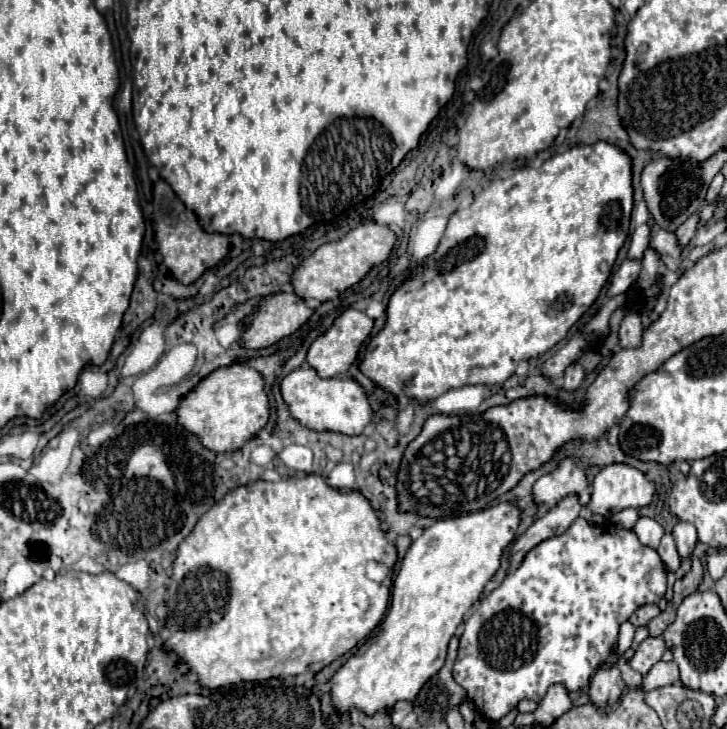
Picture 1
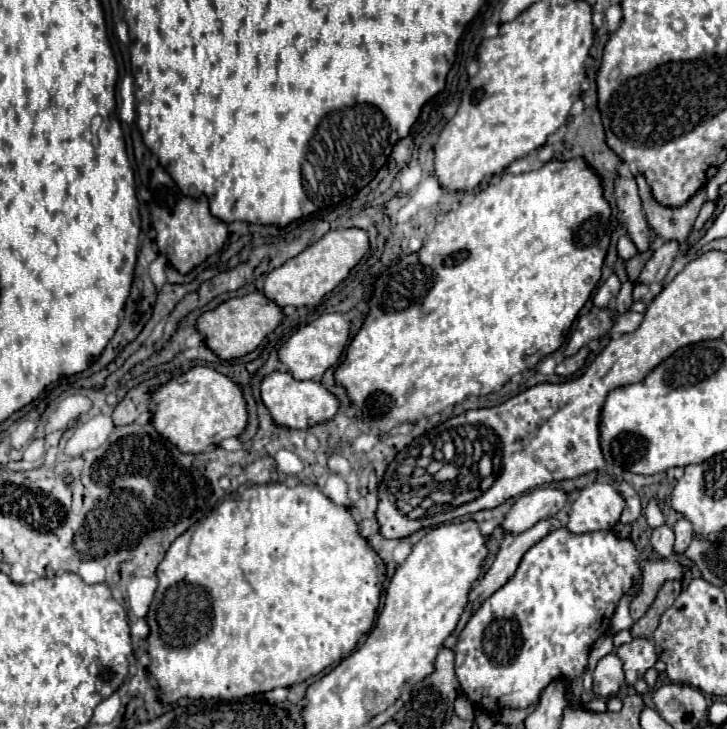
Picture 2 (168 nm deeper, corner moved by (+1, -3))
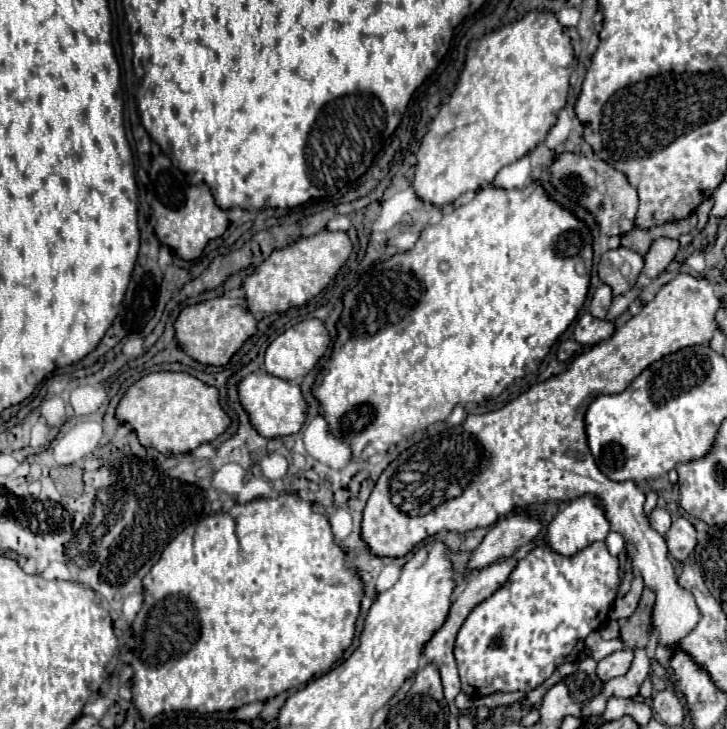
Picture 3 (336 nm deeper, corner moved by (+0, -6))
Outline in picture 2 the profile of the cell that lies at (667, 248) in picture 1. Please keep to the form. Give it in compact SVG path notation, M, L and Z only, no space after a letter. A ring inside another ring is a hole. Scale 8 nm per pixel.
M624 177L616 179L614 195L616 195L620 219L624 221L624 225L628 229L632 241L636 243L638 251L642 251L642 253L648 251L658 237L656 237L656 231L652 231L652 227L648 225L648 221L644 217L636 181L634 179L624 179Z

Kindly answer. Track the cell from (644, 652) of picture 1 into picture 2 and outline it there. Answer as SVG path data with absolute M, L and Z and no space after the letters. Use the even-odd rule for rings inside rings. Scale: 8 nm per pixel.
M634 639L628 645L622 645L616 649L616 655L624 663L626 671L626 683L632 685L636 679L642 679L644 673L656 665L658 655L654 649L654 643L650 639Z

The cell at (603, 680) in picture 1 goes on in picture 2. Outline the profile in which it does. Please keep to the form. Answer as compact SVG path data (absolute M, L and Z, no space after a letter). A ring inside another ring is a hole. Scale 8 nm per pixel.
M610 653L604 659L600 659L594 669L594 695L610 699L618 695L622 685L624 685L622 661L614 653Z

